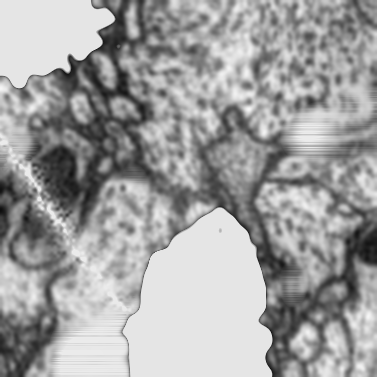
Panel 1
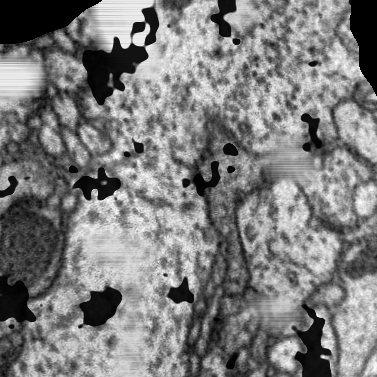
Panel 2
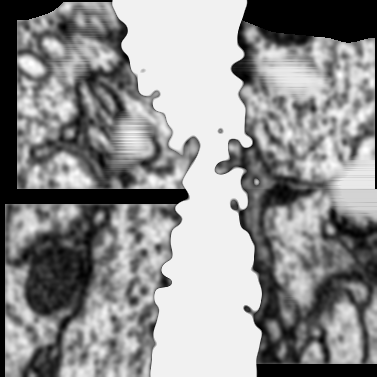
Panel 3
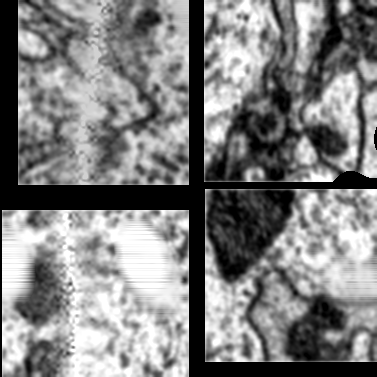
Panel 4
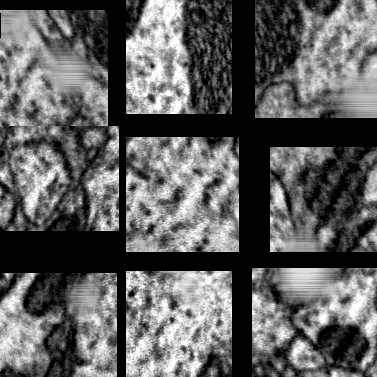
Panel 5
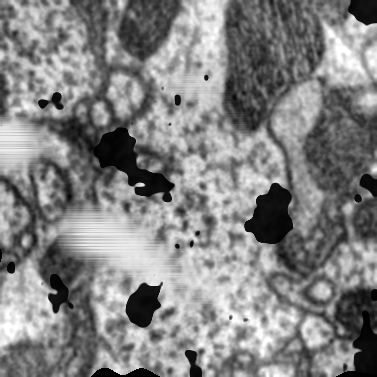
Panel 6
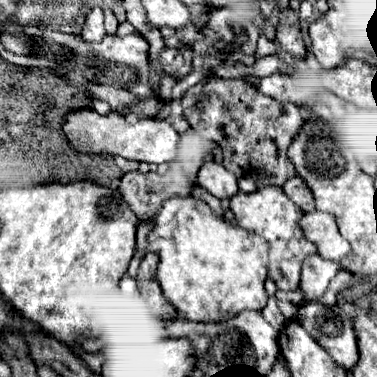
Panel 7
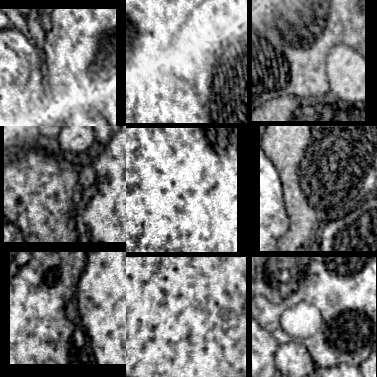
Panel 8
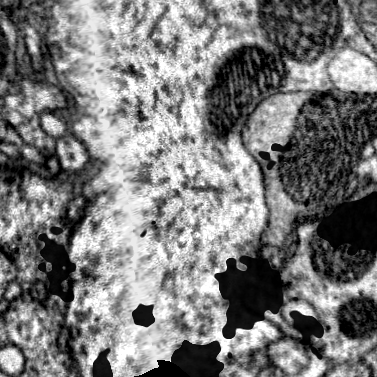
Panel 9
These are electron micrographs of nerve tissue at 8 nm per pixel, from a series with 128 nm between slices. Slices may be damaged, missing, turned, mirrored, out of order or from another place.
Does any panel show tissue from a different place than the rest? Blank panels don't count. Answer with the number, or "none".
7

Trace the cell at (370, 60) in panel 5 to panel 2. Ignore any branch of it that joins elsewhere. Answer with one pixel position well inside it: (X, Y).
(356, 127)

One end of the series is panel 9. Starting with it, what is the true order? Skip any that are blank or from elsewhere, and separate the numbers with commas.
9, 8, 6, 5, 4, 3, 2, 1

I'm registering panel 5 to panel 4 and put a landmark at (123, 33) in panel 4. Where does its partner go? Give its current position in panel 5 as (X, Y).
(101, 40)

